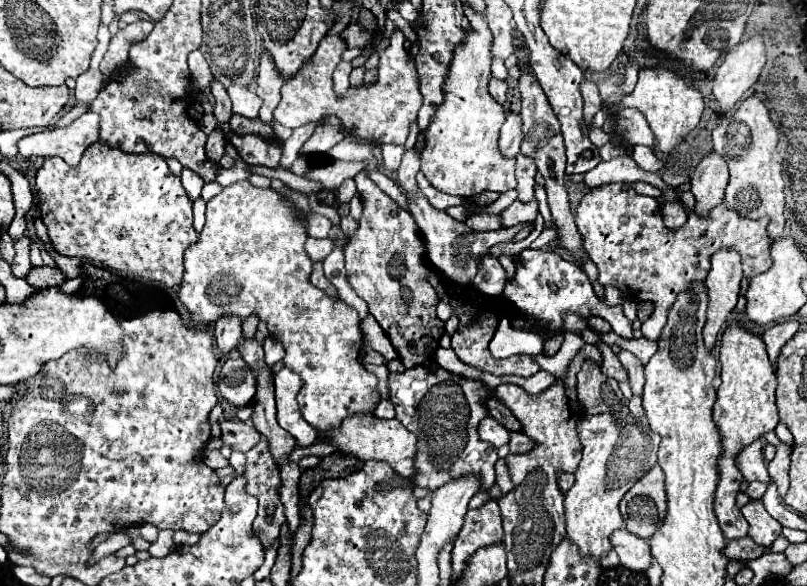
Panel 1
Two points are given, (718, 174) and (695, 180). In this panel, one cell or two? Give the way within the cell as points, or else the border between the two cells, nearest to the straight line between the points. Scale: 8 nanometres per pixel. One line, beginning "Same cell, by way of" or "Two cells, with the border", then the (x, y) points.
Same cell, by way of (704, 185)

